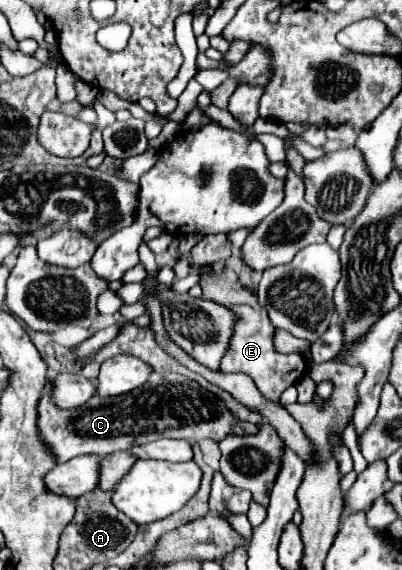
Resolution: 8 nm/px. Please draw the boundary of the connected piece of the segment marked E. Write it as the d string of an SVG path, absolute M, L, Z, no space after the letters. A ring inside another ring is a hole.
M202 265L198 271L202 271L200 287L206 299L216 301L218 305L234 311L236 323L234 323L234 335L230 337L230 347L226 349L226 355L222 357L220 369L224 373L246 373L254 379L256 387L266 395L268 399L278 401L282 391L302 379L308 371L308 363L304 355L298 353L278 353L274 349L274 327L268 319L266 309L258 303L256 291L248 287L238 287L238 275L230 267L222 267L220 273L212 265Z

